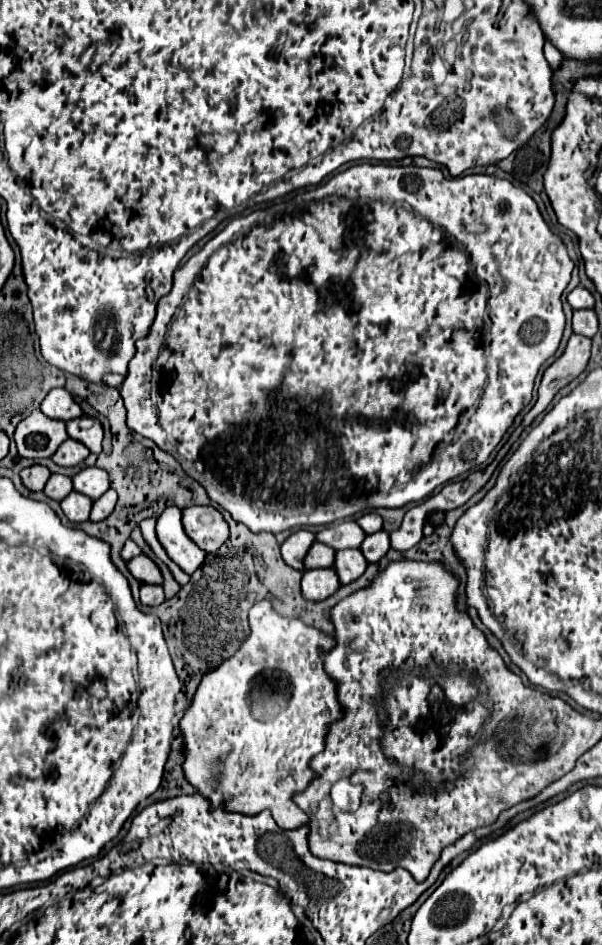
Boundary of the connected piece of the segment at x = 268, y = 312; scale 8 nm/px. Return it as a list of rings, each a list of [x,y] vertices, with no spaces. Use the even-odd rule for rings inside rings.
[[[355,164],[337,173],[337,177],[331,177],[325,185],[301,191],[287,201],[271,205],[269,209],[259,209],[247,217],[233,219],[223,231],[211,237],[197,255],[175,271],[171,293],[159,299],[151,331],[135,343],[137,351],[127,367],[127,379],[121,387],[121,397],[127,409],[127,425],[135,433],[155,441],[163,451],[171,453],[181,463],[183,471],[205,487],[211,501],[219,503],[235,521],[247,525],[255,533],[281,533],[299,525],[329,525],[351,517],[365,507],[399,509],[407,503],[421,501],[433,493],[435,487],[445,485],[481,465],[503,439],[517,413],[531,401],[535,375],[539,367],[555,355],[563,337],[565,315],[561,309],[561,293],[571,281],[571,271],[573,261],[567,255],[565,243],[547,227],[537,203],[523,189],[505,179],[489,175],[461,175],[445,179],[439,169],[431,167]],[[341,287],[369,289],[359,289],[353,297],[339,295],[337,305],[327,303],[327,295],[341,293]],[[485,311],[492,321],[489,345],[485,345],[483,329]],[[305,395],[313,397],[313,405],[319,405],[317,413],[311,413],[311,407],[305,409]]]

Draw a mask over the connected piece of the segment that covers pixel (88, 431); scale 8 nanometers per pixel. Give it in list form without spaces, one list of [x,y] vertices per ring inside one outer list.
[[[79,417],[67,423],[67,433],[71,439],[85,443],[85,447],[91,453],[101,453],[101,441],[103,441],[103,427],[97,419],[93,417]]]

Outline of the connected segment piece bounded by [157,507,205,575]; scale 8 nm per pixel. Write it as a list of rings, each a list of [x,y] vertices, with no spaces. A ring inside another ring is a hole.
[[[167,507],[157,519],[157,539],[167,551],[167,555],[187,573],[191,575],[197,567],[201,567],[205,559],[205,551],[199,549],[185,533],[181,525],[181,509]]]

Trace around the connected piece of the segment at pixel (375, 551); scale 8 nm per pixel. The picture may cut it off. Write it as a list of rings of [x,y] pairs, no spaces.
[[[379,531],[379,533],[367,535],[367,539],[361,545],[361,551],[369,563],[377,563],[389,551],[389,547],[391,547],[389,545],[389,533]]]

